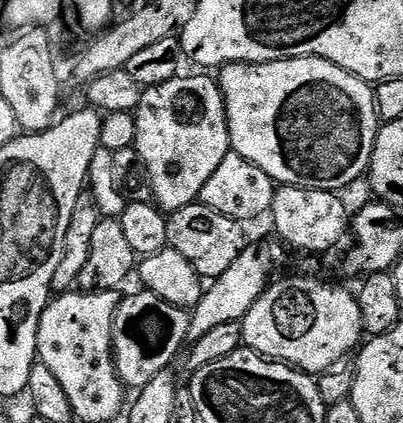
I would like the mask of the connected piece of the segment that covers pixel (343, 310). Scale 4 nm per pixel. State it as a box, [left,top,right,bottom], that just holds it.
[240,277,364,375]

